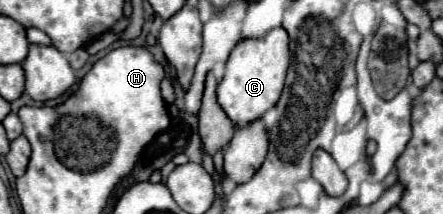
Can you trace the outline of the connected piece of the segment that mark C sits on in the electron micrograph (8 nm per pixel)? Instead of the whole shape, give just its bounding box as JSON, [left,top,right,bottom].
[217,28,289,126]

